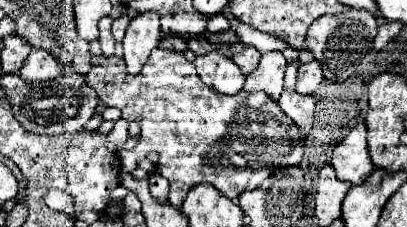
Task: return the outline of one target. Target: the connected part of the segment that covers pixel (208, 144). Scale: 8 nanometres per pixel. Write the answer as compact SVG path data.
M153 50L143 72L139 76L129 76L125 64L117 56L93 56L91 70L85 82L97 92L97 96L107 104L121 110L121 118L127 122L139 122L141 138L133 152L157 152L159 164L157 172L169 180L169 204L181 208L187 192L199 184L211 184L227 198L237 198L245 190L257 188L267 176L277 168L297 166L303 156L301 132L293 124L283 124L287 116L281 112L279 104L269 100L263 92L237 92L235 96L223 96L207 88L195 72L195 66L187 62L183 54L169 50Z

